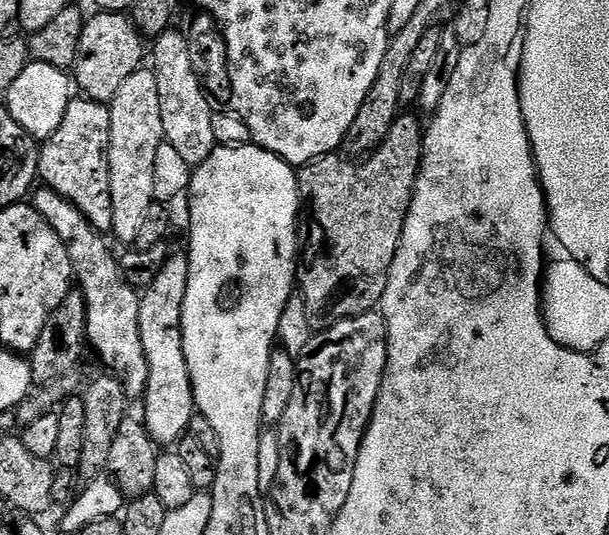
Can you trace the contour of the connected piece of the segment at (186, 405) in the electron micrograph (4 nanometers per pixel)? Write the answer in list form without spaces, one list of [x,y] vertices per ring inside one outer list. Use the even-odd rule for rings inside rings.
[[[171,253],[159,275],[141,295],[140,340],[144,344],[144,356],[148,360],[150,373],[144,395],[144,423],[150,436],[162,448],[173,447],[189,431],[190,421],[196,413],[194,389],[190,383],[182,339],[184,296],[188,292],[189,271],[189,257],[185,253]]]

